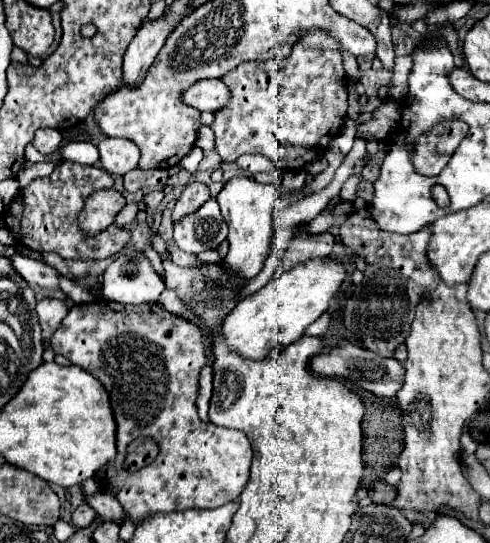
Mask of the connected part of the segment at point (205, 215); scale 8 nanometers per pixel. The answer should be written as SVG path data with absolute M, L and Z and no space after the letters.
M216 199L206 201L194 215L184 217L174 225L174 241L186 253L202 253L216 249L228 235L228 227L222 219Z

